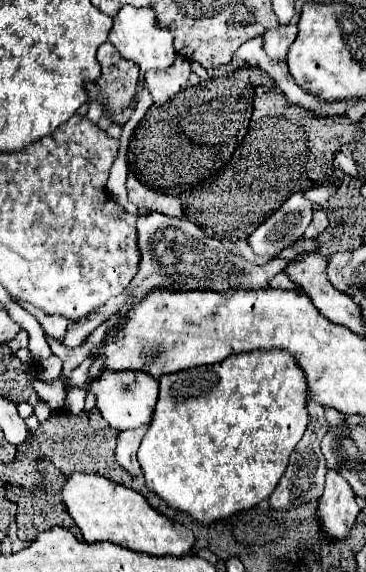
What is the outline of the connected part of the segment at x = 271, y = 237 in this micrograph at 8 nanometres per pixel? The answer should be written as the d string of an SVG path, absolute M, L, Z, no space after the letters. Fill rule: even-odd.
M294 193L284 205L280 205L278 213L258 225L246 241L258 257L276 257L304 235L304 229L310 225L310 221L312 203L306 201L302 193Z

